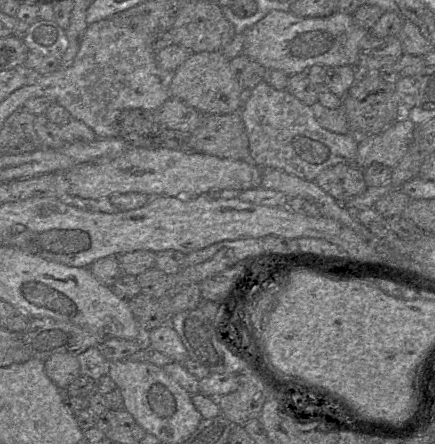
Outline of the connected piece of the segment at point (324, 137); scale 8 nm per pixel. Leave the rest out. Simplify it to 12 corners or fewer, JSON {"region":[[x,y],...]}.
{"region":[[261,81],[239,113],[250,160],[314,181],[354,136]]}

